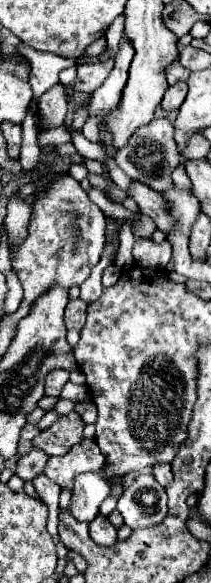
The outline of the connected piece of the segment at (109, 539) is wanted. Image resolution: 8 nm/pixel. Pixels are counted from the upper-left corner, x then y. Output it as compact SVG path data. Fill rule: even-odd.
M96 516L90 522L90 536L100 546L112 546L116 542L116 528L110 524L106 516Z

